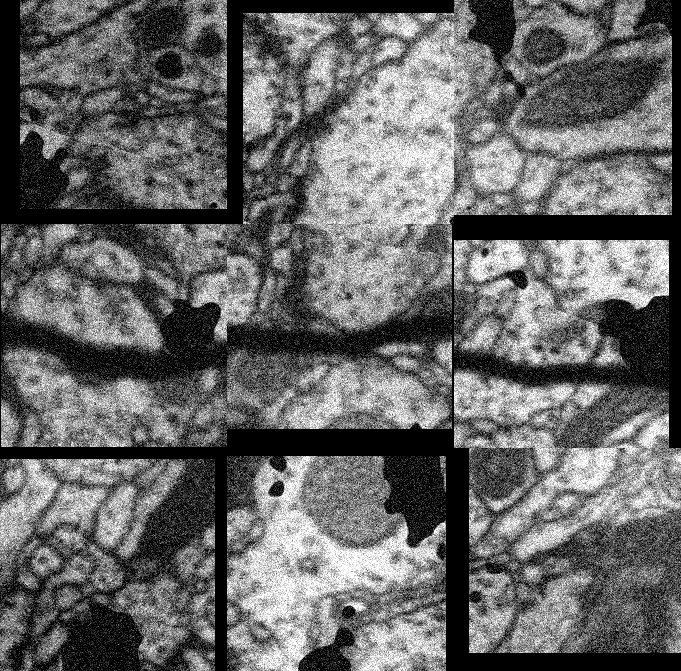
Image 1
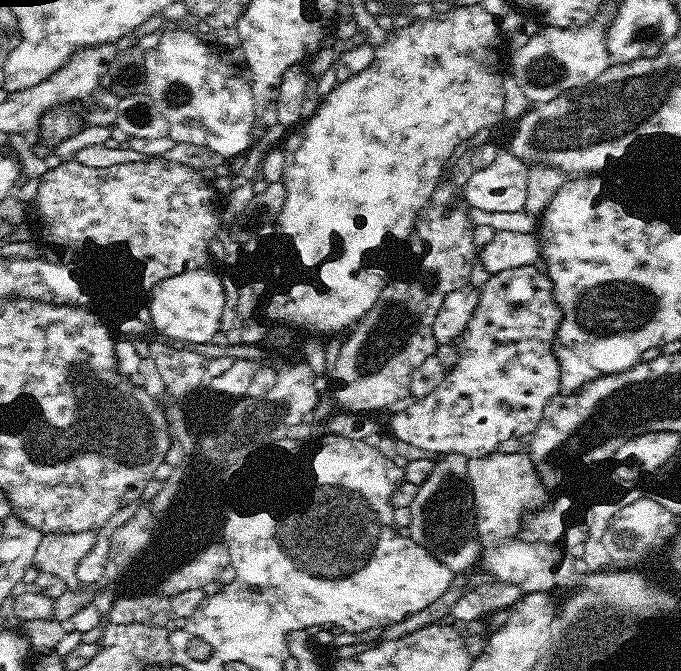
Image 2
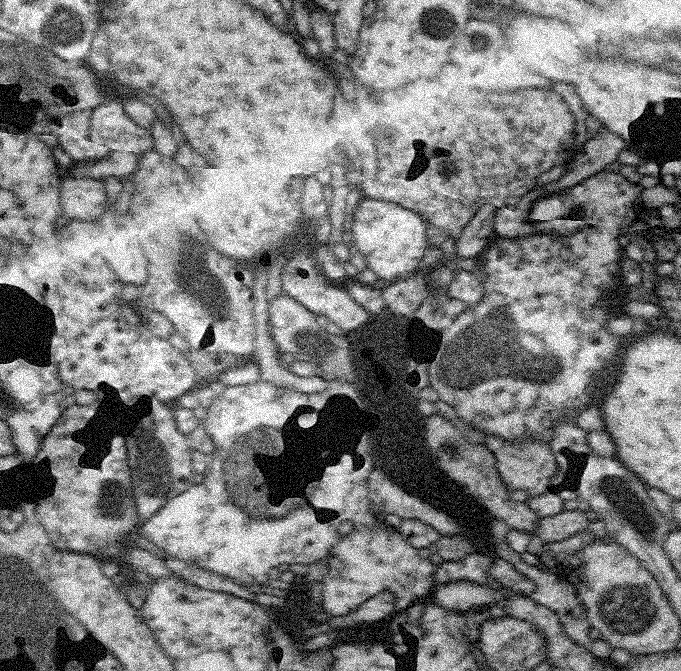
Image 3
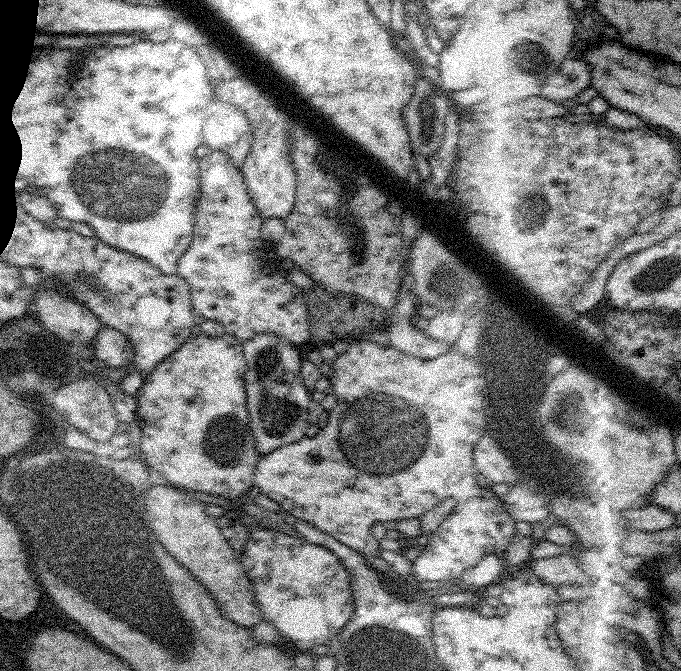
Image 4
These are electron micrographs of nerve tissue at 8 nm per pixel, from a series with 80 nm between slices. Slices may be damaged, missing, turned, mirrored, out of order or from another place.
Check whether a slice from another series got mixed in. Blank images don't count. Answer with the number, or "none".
none

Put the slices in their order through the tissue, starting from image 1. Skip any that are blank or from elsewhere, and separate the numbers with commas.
1, 2, 3, 4

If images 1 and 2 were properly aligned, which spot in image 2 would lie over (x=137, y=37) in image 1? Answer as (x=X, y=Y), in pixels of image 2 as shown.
(x=105, y=92)

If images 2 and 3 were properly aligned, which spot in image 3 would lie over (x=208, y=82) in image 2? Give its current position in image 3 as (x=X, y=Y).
(x=404, y=13)

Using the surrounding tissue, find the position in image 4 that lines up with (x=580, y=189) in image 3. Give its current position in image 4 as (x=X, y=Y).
(x=667, y=245)

